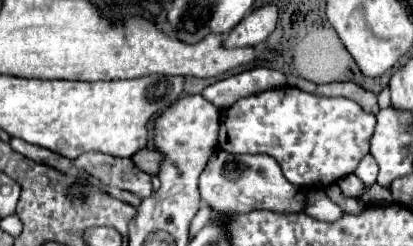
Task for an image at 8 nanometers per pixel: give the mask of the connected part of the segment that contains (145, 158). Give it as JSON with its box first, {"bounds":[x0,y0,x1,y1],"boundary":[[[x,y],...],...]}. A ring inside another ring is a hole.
{"bounds":[132,148,162,174],"boundary":[[[146,148],[142,152],[138,152],[138,156],[132,156],[132,160],[144,168],[144,172],[148,174],[158,174],[160,172],[160,162],[162,162],[162,154],[158,150],[152,150],[152,148]]]}

